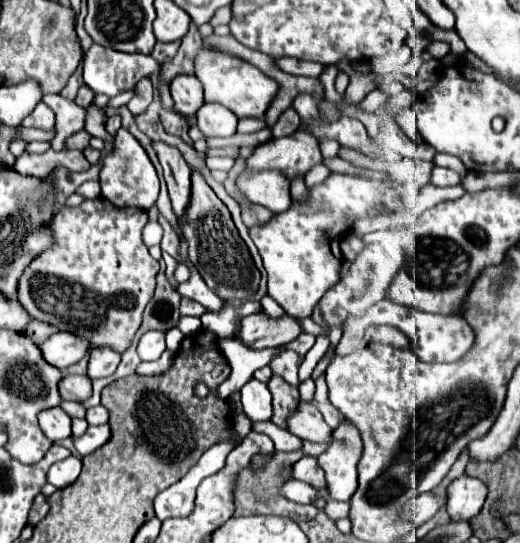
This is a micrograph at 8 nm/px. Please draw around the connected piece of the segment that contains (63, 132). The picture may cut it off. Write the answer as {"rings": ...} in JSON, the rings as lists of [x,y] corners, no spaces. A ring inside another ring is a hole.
{"rings":[[[44,95],[42,101],[56,113],[56,137],[52,141],[52,149],[64,151],[64,139],[84,129],[86,111],[78,107],[74,101],[68,101],[60,95]]]}

